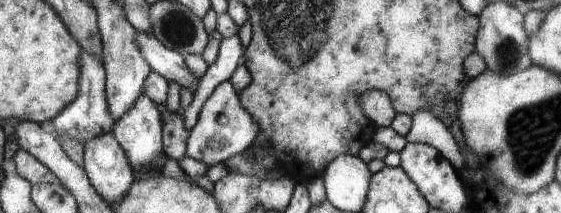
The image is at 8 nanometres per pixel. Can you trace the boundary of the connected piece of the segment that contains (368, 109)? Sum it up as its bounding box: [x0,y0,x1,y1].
[357,89,398,128]

